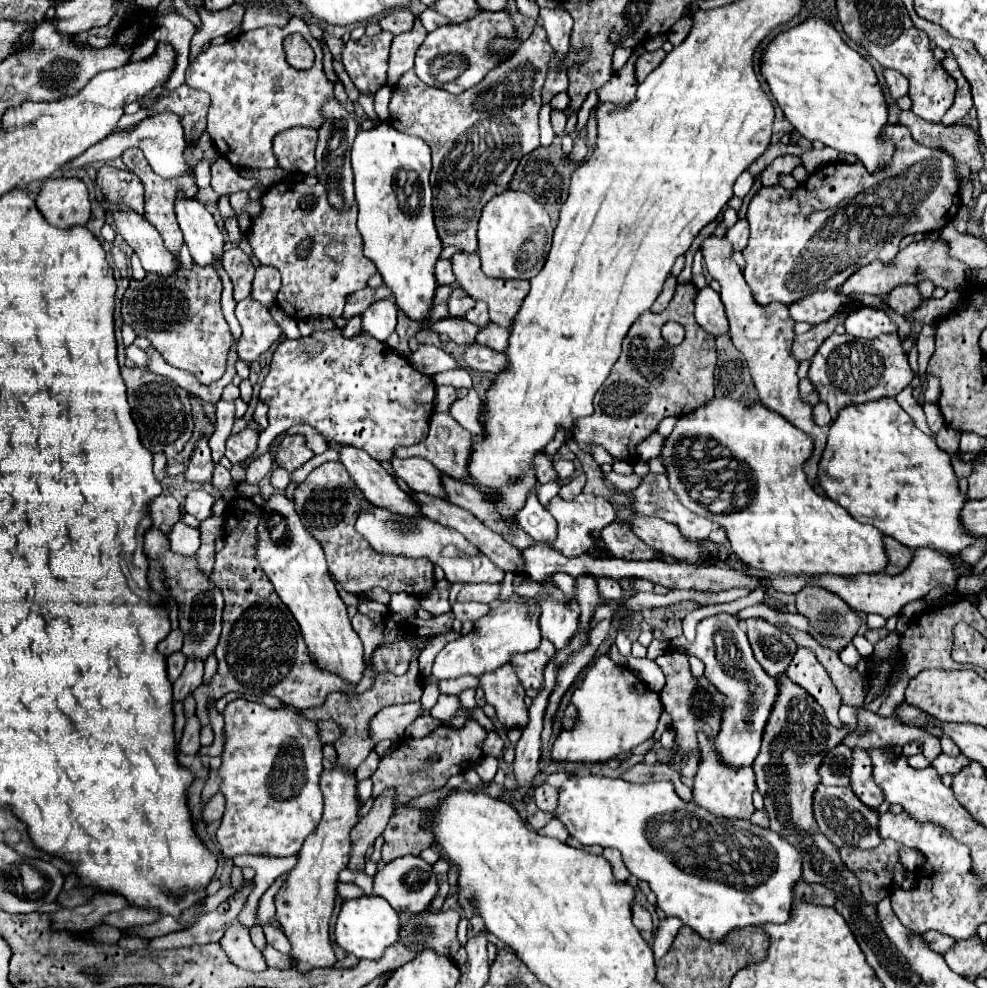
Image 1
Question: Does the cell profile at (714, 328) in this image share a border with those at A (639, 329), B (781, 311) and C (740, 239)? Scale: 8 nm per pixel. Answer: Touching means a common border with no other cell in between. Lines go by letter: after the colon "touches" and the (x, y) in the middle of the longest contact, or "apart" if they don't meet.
A: touches (695, 317)
B: touches (725, 312)
C: apart

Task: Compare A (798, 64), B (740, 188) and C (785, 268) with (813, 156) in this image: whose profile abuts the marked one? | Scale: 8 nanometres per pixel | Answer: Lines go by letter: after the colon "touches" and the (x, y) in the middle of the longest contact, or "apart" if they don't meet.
A: touches (832, 148)
B: apart
C: touches (823, 166)

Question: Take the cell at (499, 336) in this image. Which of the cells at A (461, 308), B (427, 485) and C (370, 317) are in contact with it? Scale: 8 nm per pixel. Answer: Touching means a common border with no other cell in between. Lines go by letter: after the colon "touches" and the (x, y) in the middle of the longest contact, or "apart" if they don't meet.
A: apart
B: apart
C: apart

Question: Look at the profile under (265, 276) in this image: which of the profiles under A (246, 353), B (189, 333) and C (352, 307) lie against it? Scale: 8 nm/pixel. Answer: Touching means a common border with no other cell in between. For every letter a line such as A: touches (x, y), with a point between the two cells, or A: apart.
A: touches (260, 301)
B: apart
C: apart

